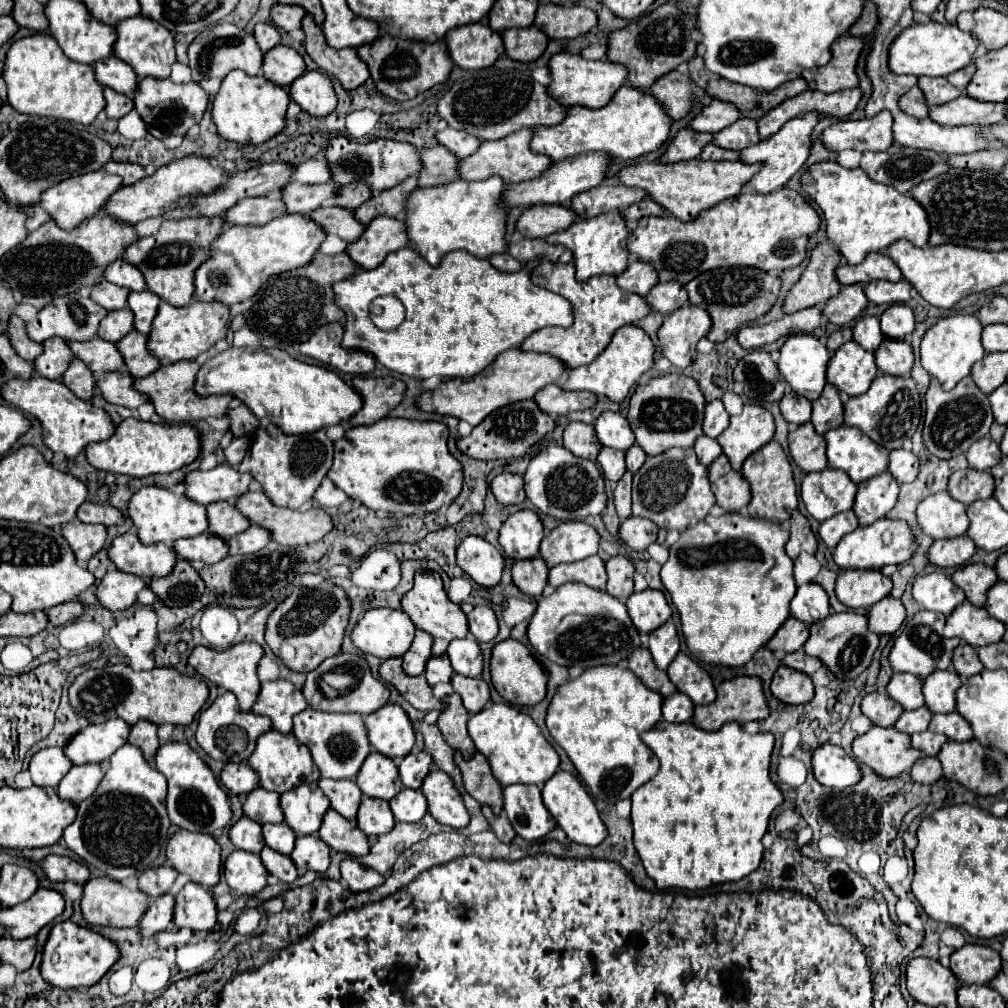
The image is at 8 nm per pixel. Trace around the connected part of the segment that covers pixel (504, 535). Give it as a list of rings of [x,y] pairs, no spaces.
[[[518,510],[500,528],[500,546],[514,560],[534,558],[544,538],[544,524],[534,510]]]

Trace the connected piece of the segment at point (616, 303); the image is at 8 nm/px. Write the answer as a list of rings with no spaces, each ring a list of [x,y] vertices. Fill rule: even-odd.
[[[542,260],[532,270],[530,278],[534,280],[534,284],[566,298],[572,304],[574,322],[570,328],[556,328],[554,326],[554,328],[542,328],[542,330],[530,334],[520,344],[520,350],[554,356],[568,370],[578,368],[578,366],[588,366],[610,344],[610,340],[618,328],[632,324],[632,322],[640,320],[652,312],[642,296],[636,296],[636,294],[630,294],[630,292],[618,288],[614,276],[594,276],[588,282],[578,282],[574,278],[574,264],[572,262],[552,264],[548,260]]]

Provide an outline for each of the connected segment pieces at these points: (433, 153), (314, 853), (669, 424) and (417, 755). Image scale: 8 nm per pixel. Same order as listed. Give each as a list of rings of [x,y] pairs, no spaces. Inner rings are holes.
[[[444,146],[420,150],[422,170],[418,172],[418,186],[440,186],[458,178],[458,158]]]
[[[300,836],[290,858],[298,866],[298,870],[306,868],[324,874],[330,864],[330,848],[316,836]]]
[[[664,374],[652,378],[646,386],[638,386],[630,398],[628,422],[636,434],[636,442],[644,448],[648,456],[666,452],[668,448],[680,446],[690,448],[704,434],[702,416],[706,408],[706,398],[698,382],[684,374]]]
[[[412,750],[402,762],[400,762],[400,778],[402,784],[408,788],[420,788],[424,778],[428,776],[432,766],[432,756],[424,750]]]

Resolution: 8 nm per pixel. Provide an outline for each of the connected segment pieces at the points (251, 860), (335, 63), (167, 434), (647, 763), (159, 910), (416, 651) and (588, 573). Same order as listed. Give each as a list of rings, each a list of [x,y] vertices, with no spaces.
[[[234,850],[224,864],[224,878],[232,890],[238,890],[246,896],[258,894],[266,886],[268,870],[254,852]]]
[[[306,14],[302,20],[302,30],[306,32],[304,48],[310,58],[328,74],[336,76],[346,90],[354,90],[364,84],[370,76],[368,66],[358,58],[354,48],[330,48],[326,44],[322,28],[314,22],[314,16]]]
[[[126,418],[116,426],[114,434],[108,440],[88,444],[84,452],[88,464],[96,470],[142,478],[150,474],[174,472],[182,466],[192,464],[192,460],[196,460],[200,454],[200,434],[188,424],[152,424]]]
[[[618,666],[588,668],[582,676],[578,676],[576,680],[568,680],[558,688],[554,700],[548,706],[546,726],[550,730],[550,736],[566,750],[582,782],[594,798],[616,804],[618,800],[630,798],[638,786],[646,784],[658,774],[658,758],[640,740],[640,734],[654,728],[654,724],[662,718],[662,700],[662,694],[646,688],[638,680],[638,676],[634,676],[634,672]]]
[[[162,894],[150,902],[148,912],[140,920],[140,932],[142,936],[154,936],[172,922],[174,916],[174,896],[172,894]]]
[[[416,630],[416,638],[414,638],[410,650],[402,656],[402,660],[404,660],[402,668],[406,674],[418,676],[426,670],[426,662],[432,656],[432,644],[434,644],[434,638],[428,632]]]
[[[590,556],[572,564],[558,564],[550,568],[548,584],[558,588],[566,582],[584,582],[590,588],[606,588],[606,568],[600,556]]]

